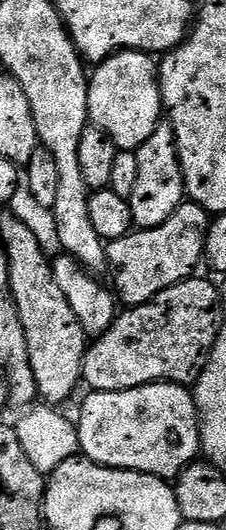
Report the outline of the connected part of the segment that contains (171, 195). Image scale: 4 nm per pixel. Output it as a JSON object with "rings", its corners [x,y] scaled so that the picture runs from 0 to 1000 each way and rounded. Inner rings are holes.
{"rings":[[[708,234],[637,272],[602,285],[619,302],[619,332],[602,340],[602,357],[575,372],[575,391],[606,432],[650,434],[726,423],[796,392],[823,374],[823,349],[788,300],[788,274],[770,245],[743,234]]]}

